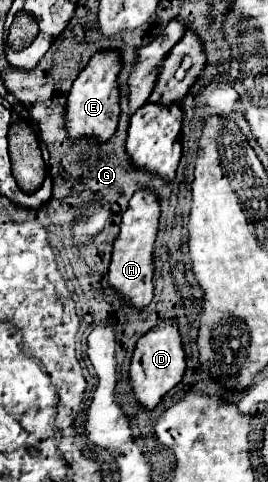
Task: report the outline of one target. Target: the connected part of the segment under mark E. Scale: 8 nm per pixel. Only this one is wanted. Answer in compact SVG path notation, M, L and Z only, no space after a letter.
M101 49L91 57L87 67L79 73L67 101L67 117L65 125L69 131L69 139L85 139L95 137L99 143L105 143L117 129L121 105L119 105L119 85L117 75L123 67L123 59L119 51Z

